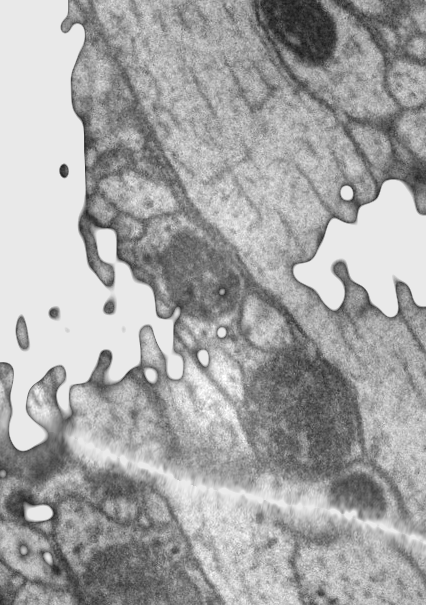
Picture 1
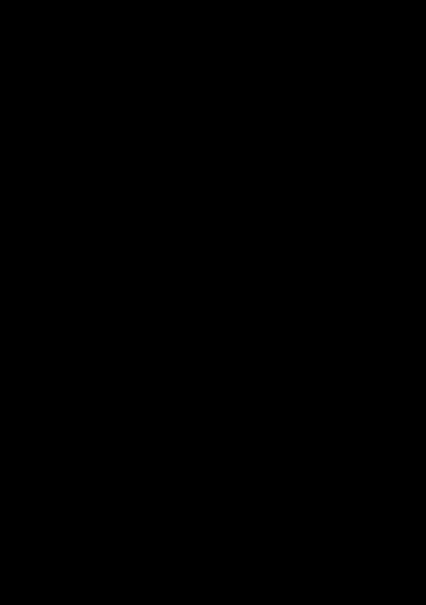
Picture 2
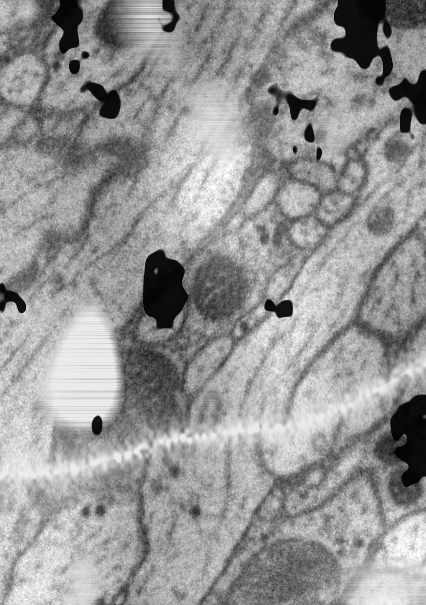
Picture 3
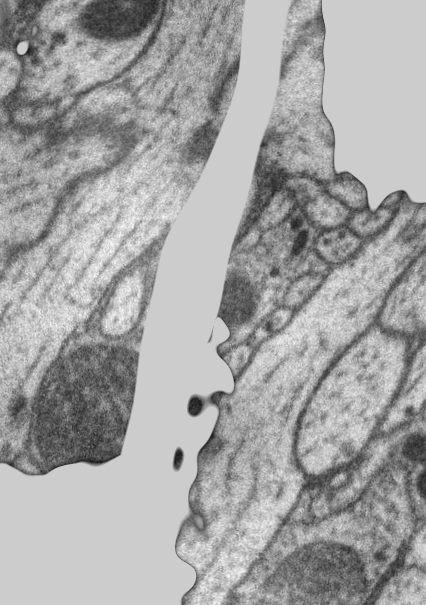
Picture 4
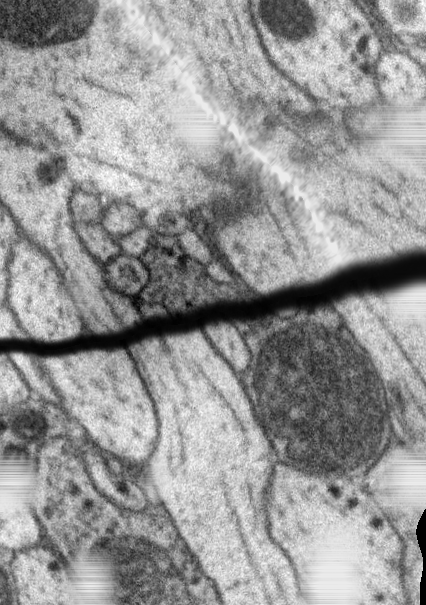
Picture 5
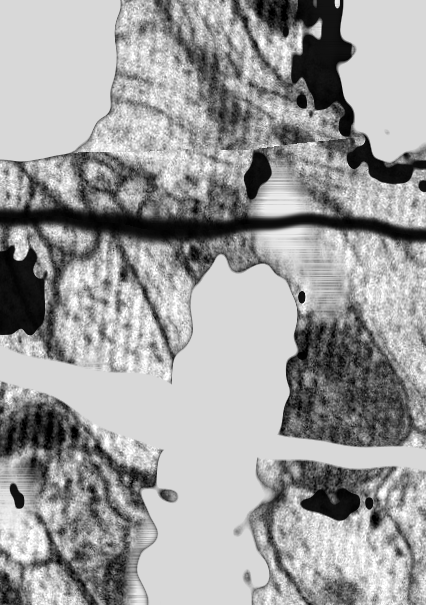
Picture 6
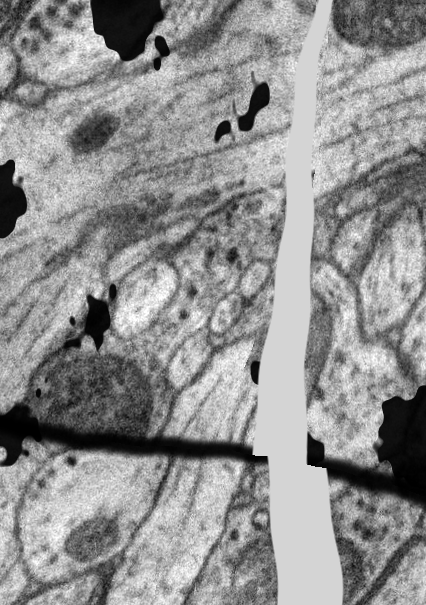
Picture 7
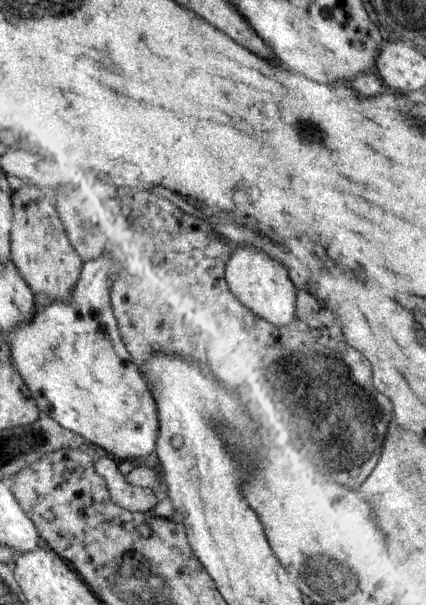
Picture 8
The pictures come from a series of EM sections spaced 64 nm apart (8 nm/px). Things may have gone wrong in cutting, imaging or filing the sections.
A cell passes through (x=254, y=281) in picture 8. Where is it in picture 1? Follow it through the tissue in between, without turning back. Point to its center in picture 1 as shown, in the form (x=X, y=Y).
(x=267, y=328)

